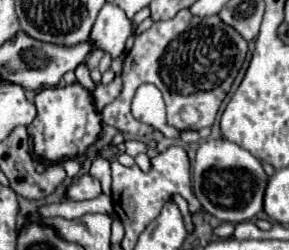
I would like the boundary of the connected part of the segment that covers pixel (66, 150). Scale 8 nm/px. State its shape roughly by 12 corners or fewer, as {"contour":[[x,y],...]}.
{"contour":[[120,75],[94,89],[58,85],[34,95],[28,125],[46,163],[82,157],[98,141]]}

